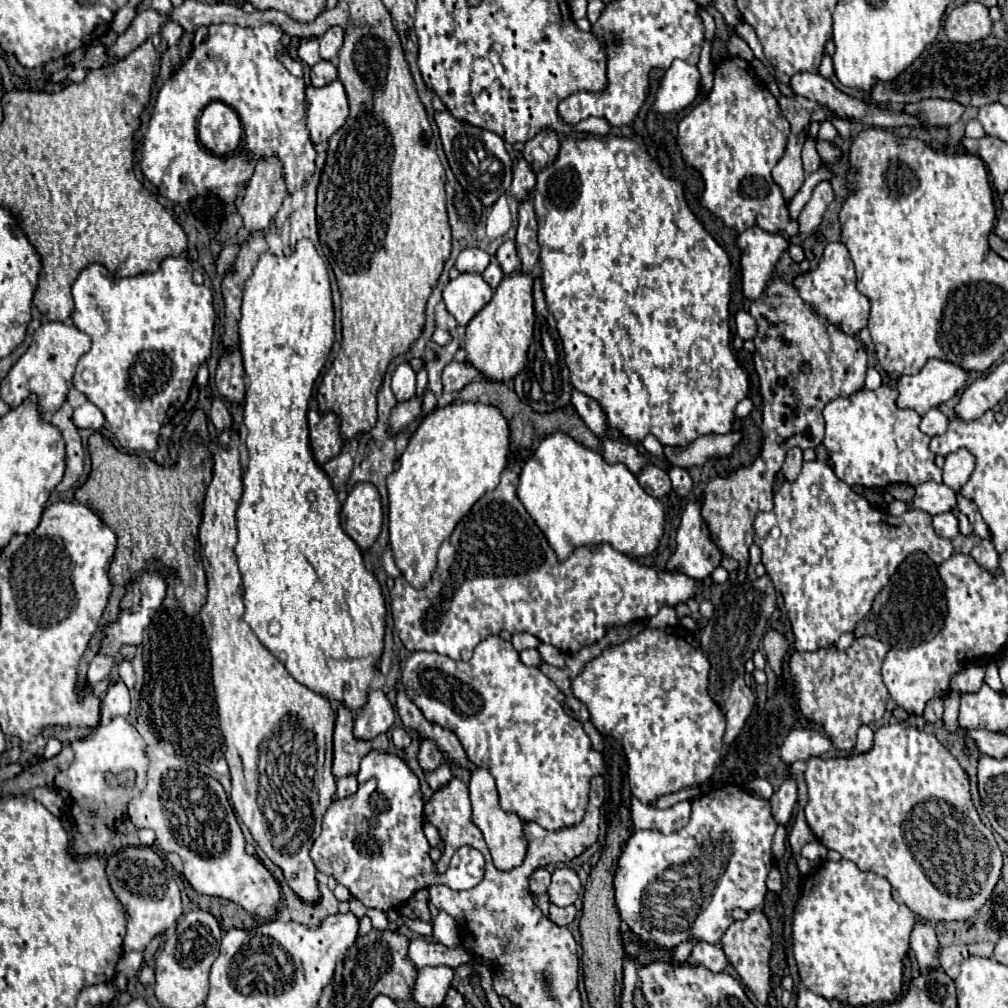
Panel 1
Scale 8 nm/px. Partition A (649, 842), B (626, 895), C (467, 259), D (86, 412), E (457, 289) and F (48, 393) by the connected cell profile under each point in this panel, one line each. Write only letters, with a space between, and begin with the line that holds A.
A B
C
D
E
F

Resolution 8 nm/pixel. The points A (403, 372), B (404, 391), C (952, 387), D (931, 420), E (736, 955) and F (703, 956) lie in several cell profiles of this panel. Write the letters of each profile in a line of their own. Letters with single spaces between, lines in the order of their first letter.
A B
C
D
E
F

